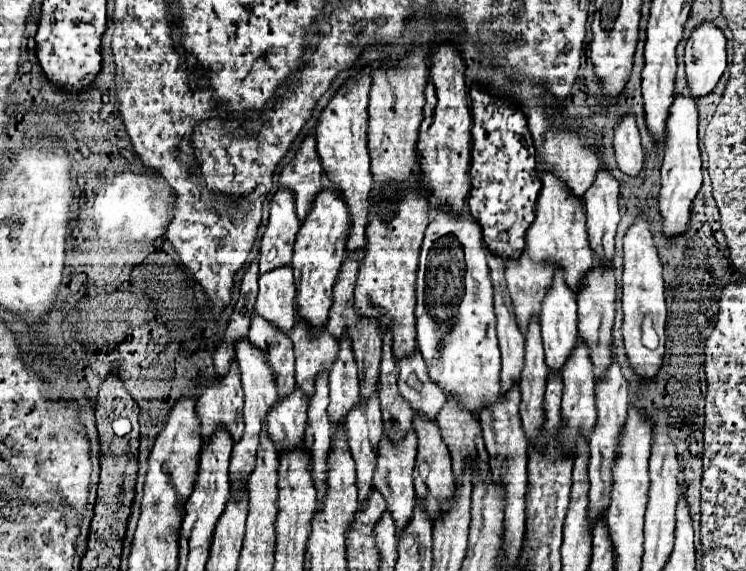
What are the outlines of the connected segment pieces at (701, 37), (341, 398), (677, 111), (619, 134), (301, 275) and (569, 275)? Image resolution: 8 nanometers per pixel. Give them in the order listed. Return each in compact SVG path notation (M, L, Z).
M704 21L694 27L684 53L686 77L692 97L710 93L726 69L726 37L716 23Z
M348 335L340 337L340 351L328 371L328 381L330 381L330 405L328 405L330 421L340 423L344 421L344 415L348 415L348 411L352 409L360 395L356 359L352 355L352 341L348 339Z
M676 93L672 109L666 119L662 189L660 189L660 213L664 219L666 235L680 235L686 231L688 219L690 219L690 205L700 187L702 187L702 171L700 171L700 149L698 149L696 101L690 95Z
M632 113L622 115L614 127L614 151L620 171L626 175L638 175L644 163L644 151L640 145L636 117Z
M334 187L322 189L312 207L308 217L304 219L294 245L294 283L296 283L296 305L298 313L312 323L312 327L324 327L328 319L328 309L332 305L332 285L336 281L338 269L344 261L346 241L350 233L350 211L346 207L344 197Z
M538 171L538 175L542 189L536 199L536 219L526 231L526 253L536 261L546 259L552 265L564 267L564 277L568 285L576 291L578 283L582 281L582 275L588 271L588 267L594 265L594 255L586 233L584 201L576 197L570 187L566 187L566 183L554 173Z

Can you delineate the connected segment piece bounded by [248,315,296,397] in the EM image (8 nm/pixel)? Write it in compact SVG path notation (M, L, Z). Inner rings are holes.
M252 315L248 339L260 347L270 361L278 383L278 395L284 397L294 387L294 355L292 355L292 339L282 331L276 331L272 323L264 323L260 315Z

